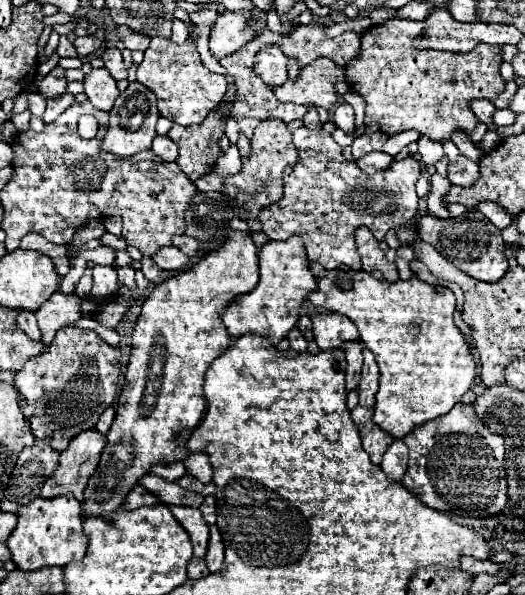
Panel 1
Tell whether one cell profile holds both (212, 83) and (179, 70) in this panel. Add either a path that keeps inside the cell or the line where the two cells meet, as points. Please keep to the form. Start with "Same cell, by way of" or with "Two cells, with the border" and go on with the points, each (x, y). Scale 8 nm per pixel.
Same cell, by way of (196, 76)

